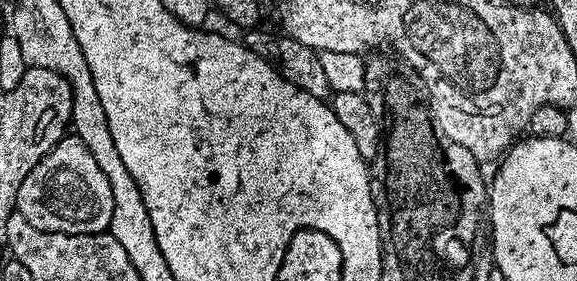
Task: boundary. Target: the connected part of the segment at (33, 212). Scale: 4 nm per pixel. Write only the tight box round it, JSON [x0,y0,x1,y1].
[16,136,113,234]

